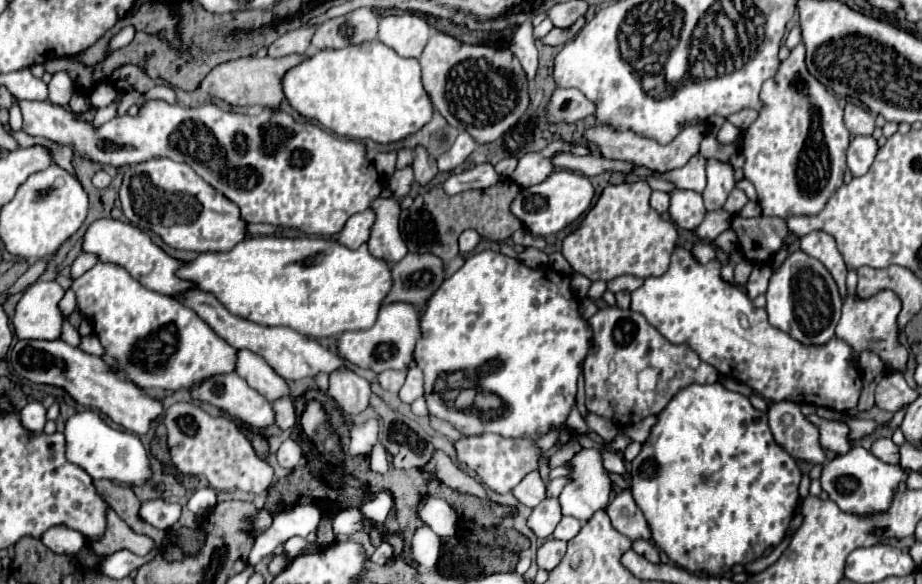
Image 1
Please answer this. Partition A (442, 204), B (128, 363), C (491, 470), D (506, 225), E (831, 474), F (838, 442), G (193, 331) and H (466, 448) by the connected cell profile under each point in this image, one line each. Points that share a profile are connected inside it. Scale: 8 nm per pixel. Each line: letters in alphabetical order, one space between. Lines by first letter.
A D
B G
C H
E
F

